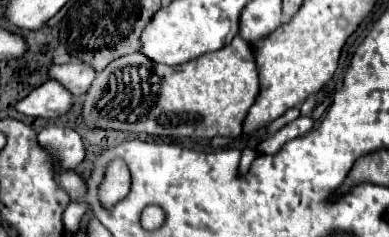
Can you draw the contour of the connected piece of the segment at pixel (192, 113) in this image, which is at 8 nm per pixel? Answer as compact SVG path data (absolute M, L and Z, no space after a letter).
M236 35L236 39L222 47L216 53L202 55L200 59L188 61L178 67L158 65L142 53L124 55L114 59L102 73L98 73L96 81L92 83L82 117L88 127L102 127L102 129L116 129L116 131L132 131L132 133L146 133L154 137L240 137L242 123L256 103L260 93L260 77L254 59L252 47Z

